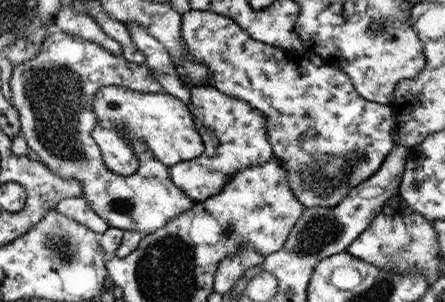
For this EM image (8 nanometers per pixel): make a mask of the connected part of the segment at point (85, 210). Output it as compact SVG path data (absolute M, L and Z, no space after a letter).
M81 195L77 198L63 198L55 210L67 217L74 218L75 221L89 227L95 233L103 234L111 228L106 219L93 210L90 200Z

